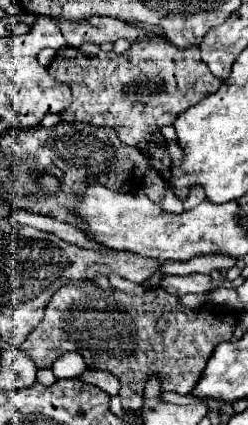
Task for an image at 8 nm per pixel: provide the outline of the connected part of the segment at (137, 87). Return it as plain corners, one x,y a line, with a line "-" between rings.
157,37
149,43
131,43
125,57
117,57
113,51
85,57
75,47
63,47
47,71
73,91
71,107
61,111
65,121
111,127
125,145
137,145
141,141
165,143
159,129
175,123
183,111
199,103
203,89
217,87
217,79
201,61
197,49
181,51
165,37

